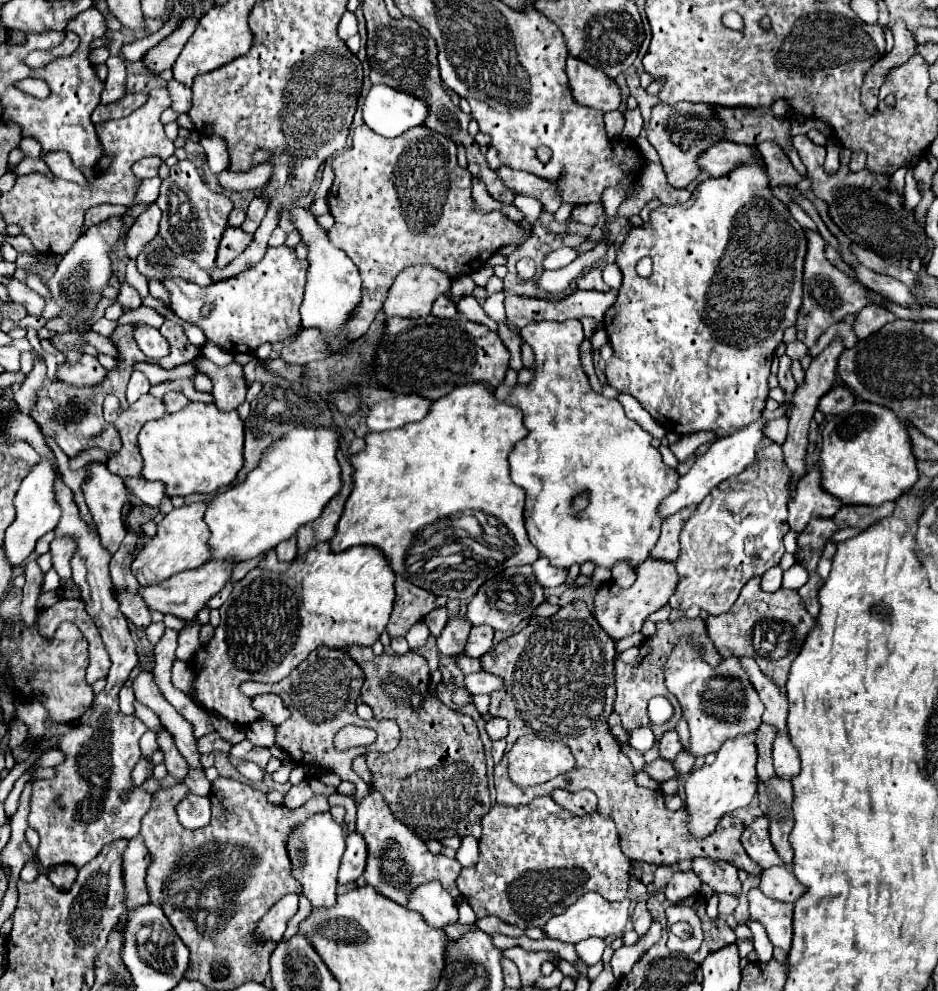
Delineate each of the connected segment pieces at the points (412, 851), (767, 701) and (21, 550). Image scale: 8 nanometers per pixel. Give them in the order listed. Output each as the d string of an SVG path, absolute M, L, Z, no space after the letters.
M370 791L366 797L356 797L356 831L366 839L368 845L368 863L366 863L366 883L372 885L380 895L406 905L408 893L426 881L440 881L442 887L456 899L460 895L456 887L456 877L460 875L462 865L456 859L448 859L442 853L434 855L426 849L424 841L418 839L412 829L402 821L392 817L392 811L384 797L376 791Z
M740 657L740 663L744 665L744 671L748 673L748 679L752 681L752 687L756 693L760 693L760 701L764 701L764 715L762 721L774 725L778 731L786 731L786 717L788 717L788 701L786 695L782 695L774 681L770 681L756 661L750 657Z
M40 461L38 465L32 467L32 471L28 473L28 477L22 481L16 497L14 497L14 509L16 509L16 519L14 523L6 529L6 537L4 537L4 551L6 551L6 559L8 563L16 569L20 567L30 553L36 547L36 541L40 537L44 537L48 531L52 531L60 519L60 507L54 499L54 479L56 479L56 471L52 461Z

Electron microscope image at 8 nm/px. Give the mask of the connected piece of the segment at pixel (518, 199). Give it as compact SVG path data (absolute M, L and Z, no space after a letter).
M516 193L514 195L514 205L526 213L526 221L522 221L520 225L524 229L530 229L532 223L540 217L540 211L542 211L542 203L536 199L536 197L530 197L530 195L522 195L522 193Z

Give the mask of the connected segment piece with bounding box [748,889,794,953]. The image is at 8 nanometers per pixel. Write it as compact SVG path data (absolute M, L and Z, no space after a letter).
M760 889L748 893L750 901L750 919L764 925L774 947L780 947L788 953L792 945L792 903L782 903L766 897Z

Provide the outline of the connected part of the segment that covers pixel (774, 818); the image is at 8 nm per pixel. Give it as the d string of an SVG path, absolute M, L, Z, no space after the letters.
M778 775L772 781L758 779L758 797L760 797L760 809L770 819L772 845L774 845L776 853L782 857L784 865L788 869L792 869L794 851L788 843L790 831L794 827L792 783L788 779L778 777Z

